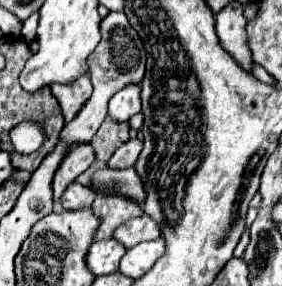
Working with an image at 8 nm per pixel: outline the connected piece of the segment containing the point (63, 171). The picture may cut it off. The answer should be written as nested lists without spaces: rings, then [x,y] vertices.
[[[90,142],[84,144],[72,144],[66,152],[66,156],[62,158],[54,180],[52,180],[52,188],[54,188],[54,200],[58,200],[64,192],[64,188],[68,188],[68,184],[74,182],[74,178],[78,174],[82,174],[94,160],[94,150]]]

